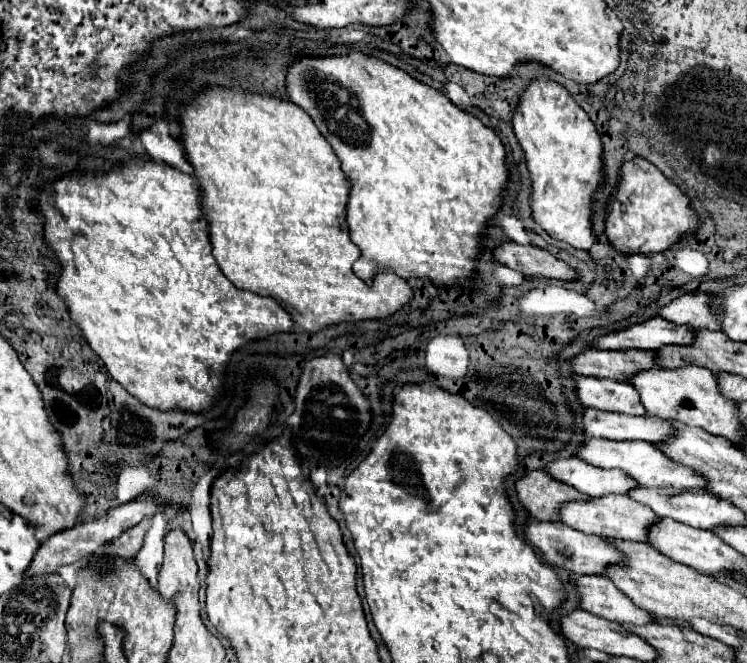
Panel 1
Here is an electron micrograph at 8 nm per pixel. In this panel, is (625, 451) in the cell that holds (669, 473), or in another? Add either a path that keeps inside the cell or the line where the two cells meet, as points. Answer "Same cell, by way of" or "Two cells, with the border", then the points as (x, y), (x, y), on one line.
Same cell, by way of (653, 463)

